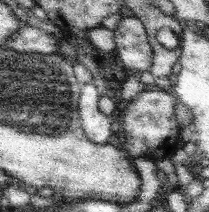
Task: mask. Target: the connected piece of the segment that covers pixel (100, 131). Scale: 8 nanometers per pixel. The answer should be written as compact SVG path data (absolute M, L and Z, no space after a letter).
M92 83L82 85L78 100L78 115L85 135L94 144L106 144L112 136L112 117L100 112L98 88Z

